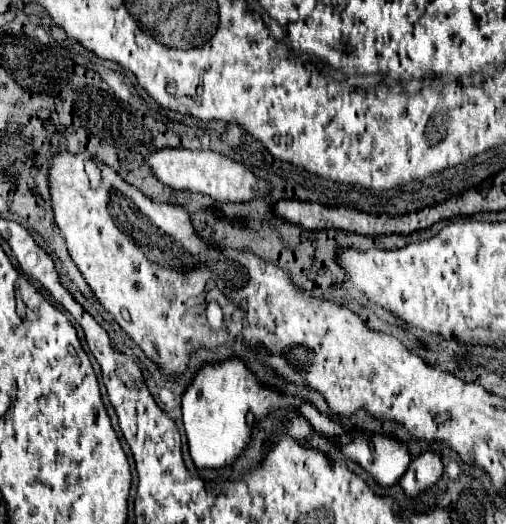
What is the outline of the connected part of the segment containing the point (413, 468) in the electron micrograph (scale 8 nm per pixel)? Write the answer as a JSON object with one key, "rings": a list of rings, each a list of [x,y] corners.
{"rings":[[[421,452],[415,456],[401,478],[401,486],[409,498],[419,498],[443,474],[443,460],[437,452]]]}

